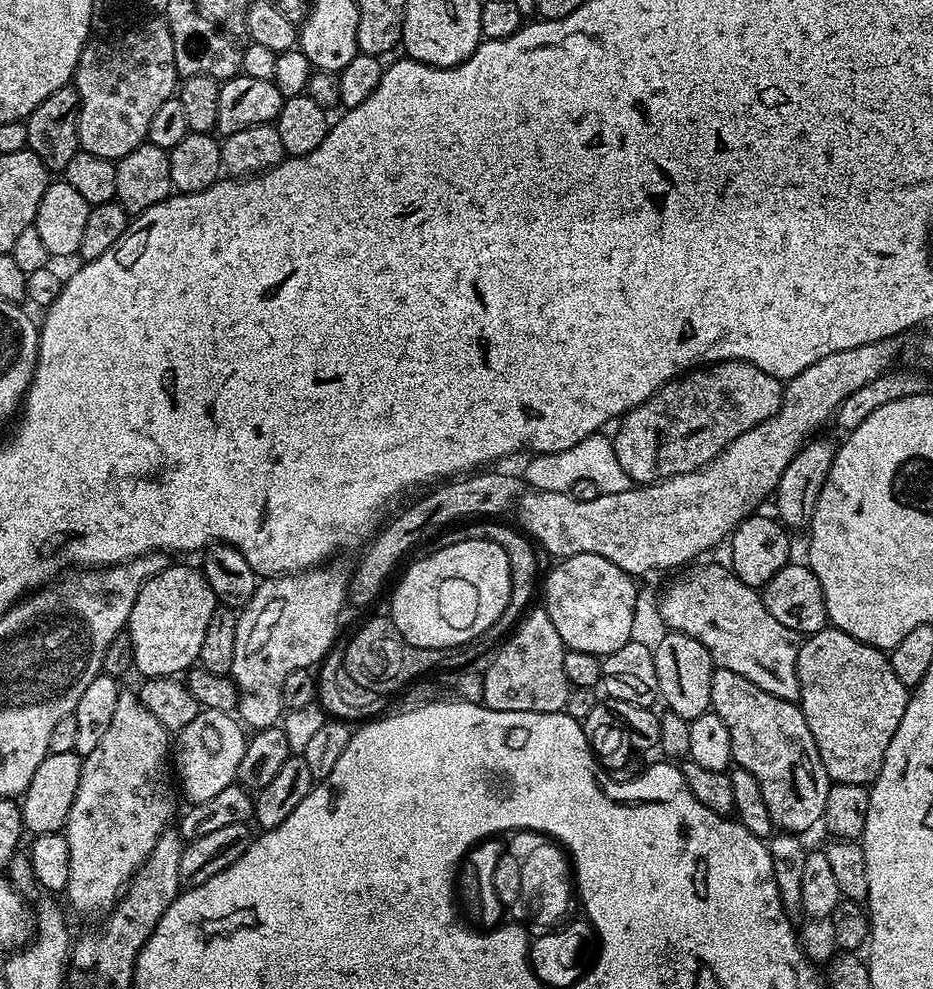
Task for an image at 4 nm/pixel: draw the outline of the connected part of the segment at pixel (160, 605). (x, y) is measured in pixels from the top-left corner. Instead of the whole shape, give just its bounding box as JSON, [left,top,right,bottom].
[126,564,218,678]

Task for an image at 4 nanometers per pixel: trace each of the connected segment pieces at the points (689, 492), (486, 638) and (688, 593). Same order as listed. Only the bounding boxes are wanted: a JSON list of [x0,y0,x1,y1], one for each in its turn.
[[514,338,900,578],[438,518,538,650],[659,564,799,700]]

